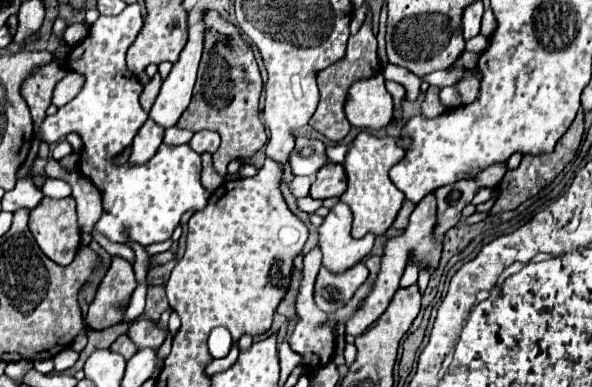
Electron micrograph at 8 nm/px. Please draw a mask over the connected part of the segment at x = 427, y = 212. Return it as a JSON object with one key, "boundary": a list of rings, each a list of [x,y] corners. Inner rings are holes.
{"boundary":[[[427,194],[427,198],[423,198],[411,218],[409,218],[409,226],[405,228],[405,232],[397,238],[389,238],[385,242],[385,250],[383,250],[383,256],[381,256],[381,270],[373,282],[373,288],[371,292],[367,294],[367,298],[363,300],[363,304],[357,308],[357,312],[345,322],[347,324],[347,334],[353,334],[353,336],[359,336],[363,334],[381,314],[385,312],[385,308],[389,306],[393,294],[397,292],[399,288],[399,280],[403,276],[403,270],[409,262],[409,256],[411,253],[416,253],[416,264],[420,268],[429,268],[429,272],[435,272],[437,264],[439,264],[439,258],[441,258],[441,250],[443,250],[443,240],[441,238],[435,238],[433,236],[433,228],[437,224],[437,206],[435,206],[435,196],[433,194]]]}

